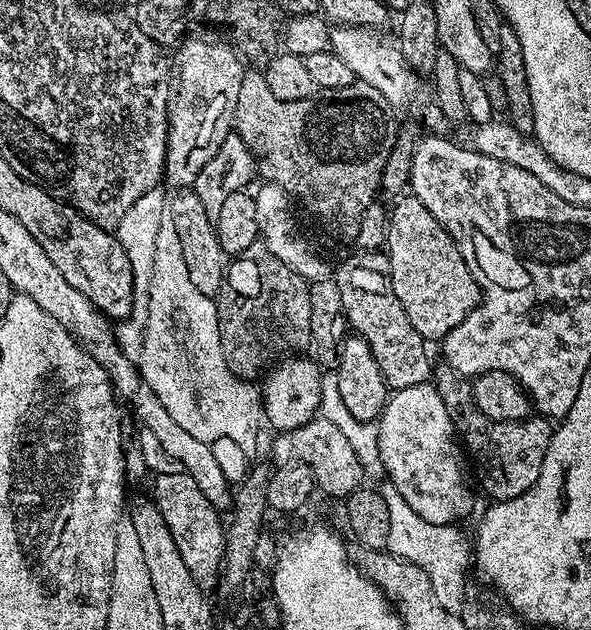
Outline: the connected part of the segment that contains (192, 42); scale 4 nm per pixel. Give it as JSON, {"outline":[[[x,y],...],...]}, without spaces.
{"outline":[[[190,38],[174,51],[176,54],[171,95],[167,101],[167,159],[161,163],[161,170],[165,175],[165,182],[168,182],[166,185],[179,186],[175,188],[194,187],[197,172],[201,172],[201,168],[205,168],[205,164],[213,160],[213,155],[217,148],[221,148],[225,136],[232,133],[233,115],[237,108],[237,88],[241,88],[241,76],[245,72],[245,62],[235,46],[226,41],[206,42],[203,38]]]}

